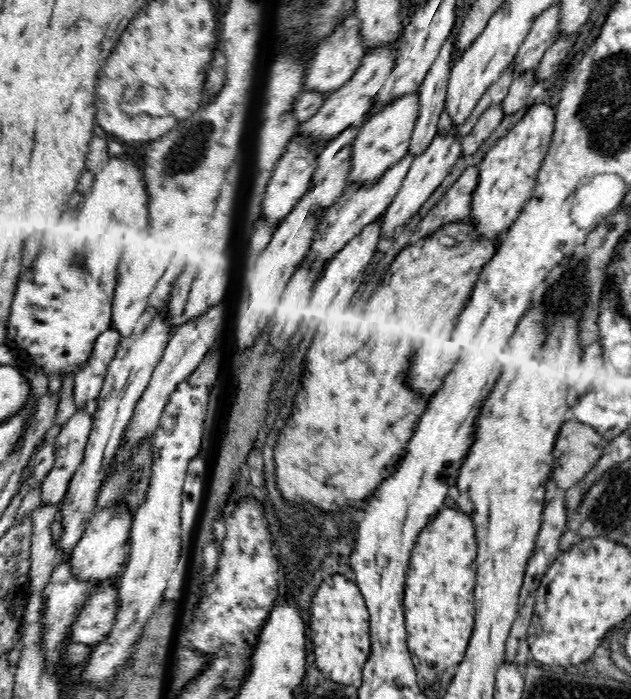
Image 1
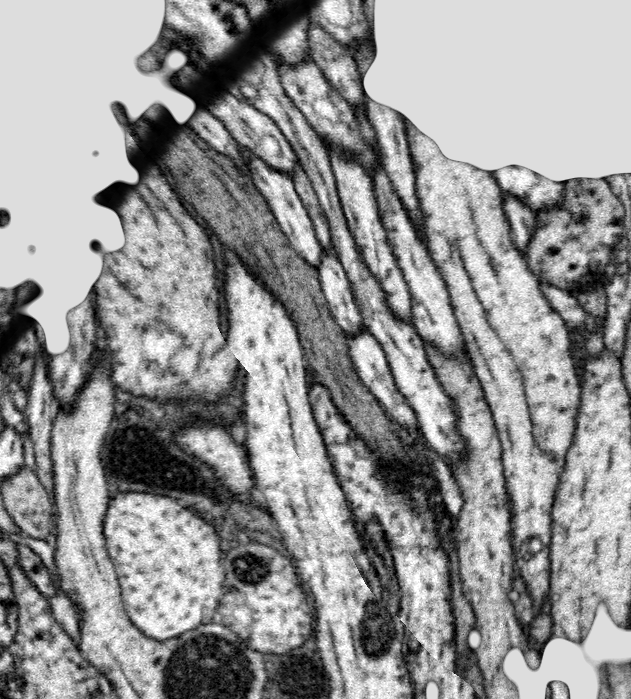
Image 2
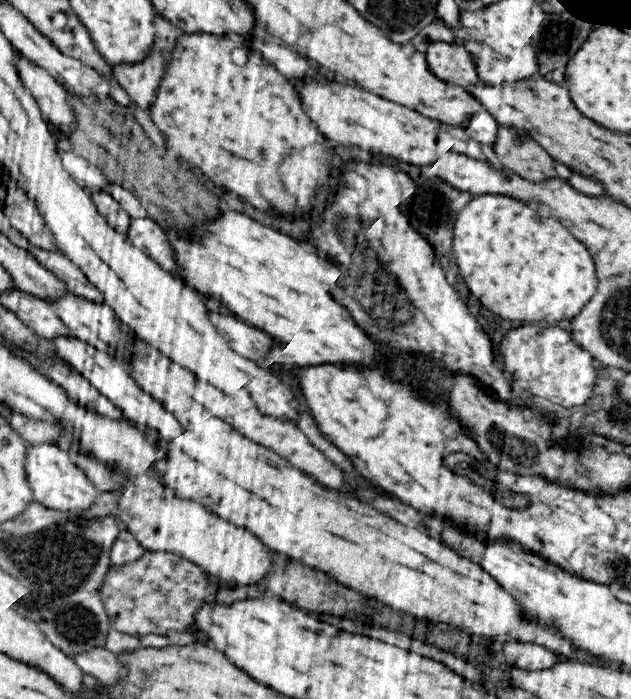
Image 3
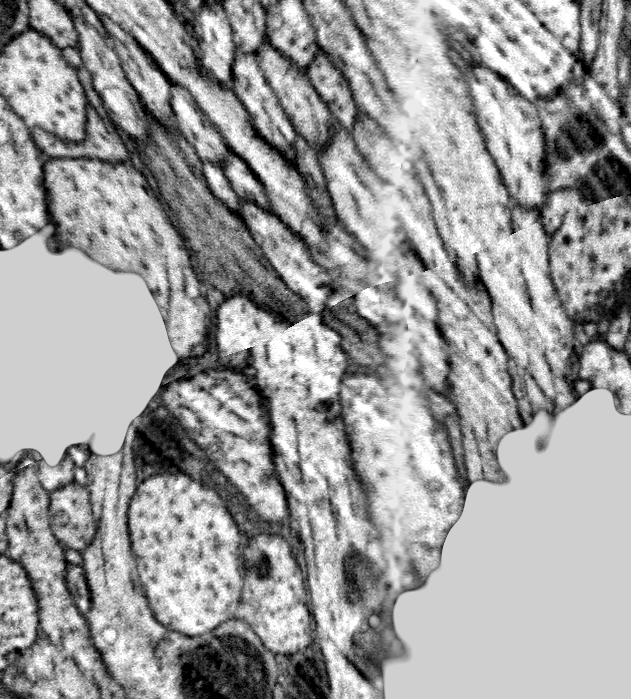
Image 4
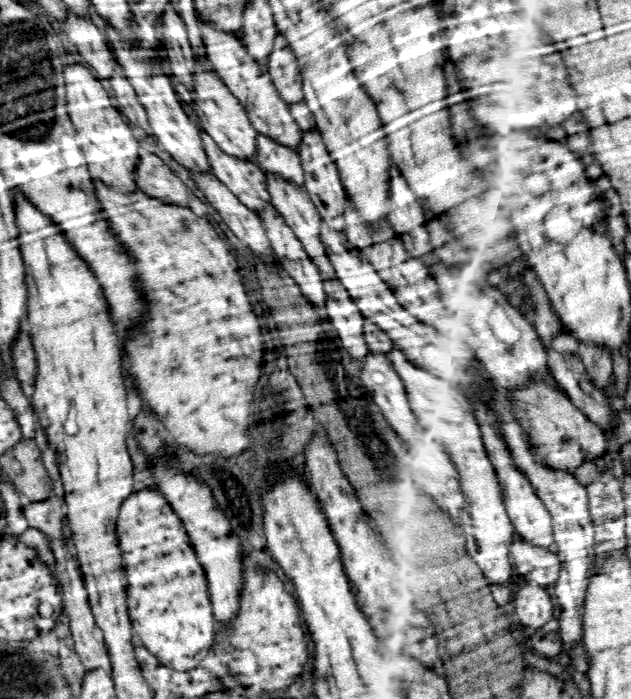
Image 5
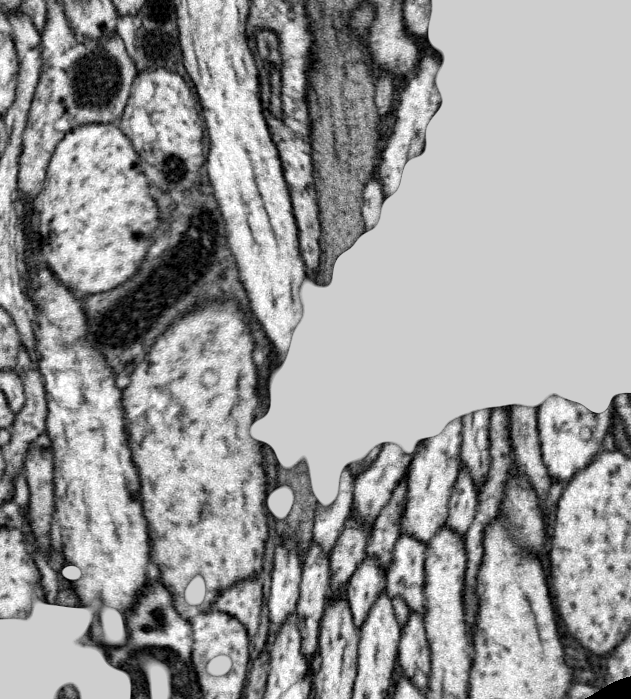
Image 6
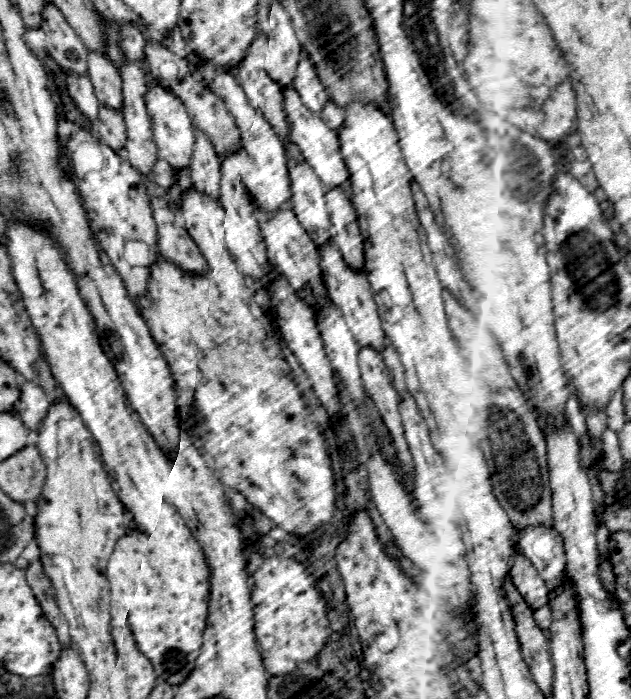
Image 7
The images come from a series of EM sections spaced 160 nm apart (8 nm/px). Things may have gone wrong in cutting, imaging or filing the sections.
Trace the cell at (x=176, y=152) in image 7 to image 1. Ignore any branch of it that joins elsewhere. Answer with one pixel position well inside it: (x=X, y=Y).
(x=473, y=70)

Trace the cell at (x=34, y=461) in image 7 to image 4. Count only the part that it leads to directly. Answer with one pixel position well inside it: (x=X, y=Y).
(x=71, y=513)

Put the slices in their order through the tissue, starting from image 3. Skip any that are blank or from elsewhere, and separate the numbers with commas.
3, 4, 2, 6, 5, 1, 7

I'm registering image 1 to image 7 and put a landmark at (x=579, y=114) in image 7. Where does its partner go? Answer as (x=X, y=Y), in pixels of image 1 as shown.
(x=92, y=120)

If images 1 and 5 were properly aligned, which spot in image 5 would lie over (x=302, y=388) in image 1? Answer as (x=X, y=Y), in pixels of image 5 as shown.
(x=271, y=374)

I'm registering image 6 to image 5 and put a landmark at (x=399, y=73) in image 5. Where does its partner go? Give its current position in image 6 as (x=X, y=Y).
(x=504, y=573)

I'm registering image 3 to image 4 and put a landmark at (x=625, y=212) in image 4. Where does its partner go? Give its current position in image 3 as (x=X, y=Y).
(x=115, y=619)

